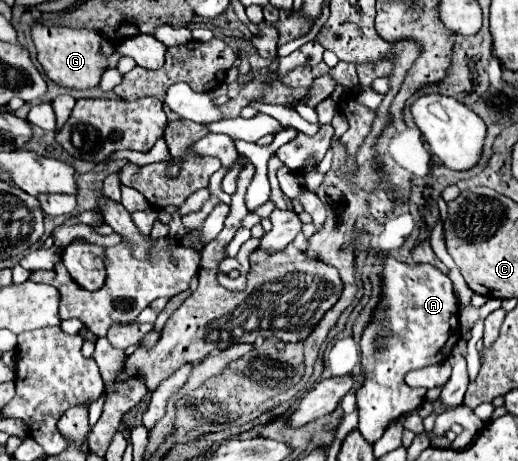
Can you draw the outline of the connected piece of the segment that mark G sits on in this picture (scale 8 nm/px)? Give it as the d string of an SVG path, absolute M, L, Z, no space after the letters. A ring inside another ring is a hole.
M36 22L32 26L32 42L38 50L38 62L42 64L46 76L68 88L92 88L100 82L102 72L108 68L106 58L100 56L100 36L96 32L88 30L74 30L74 28L64 28L64 26L44 26Z

